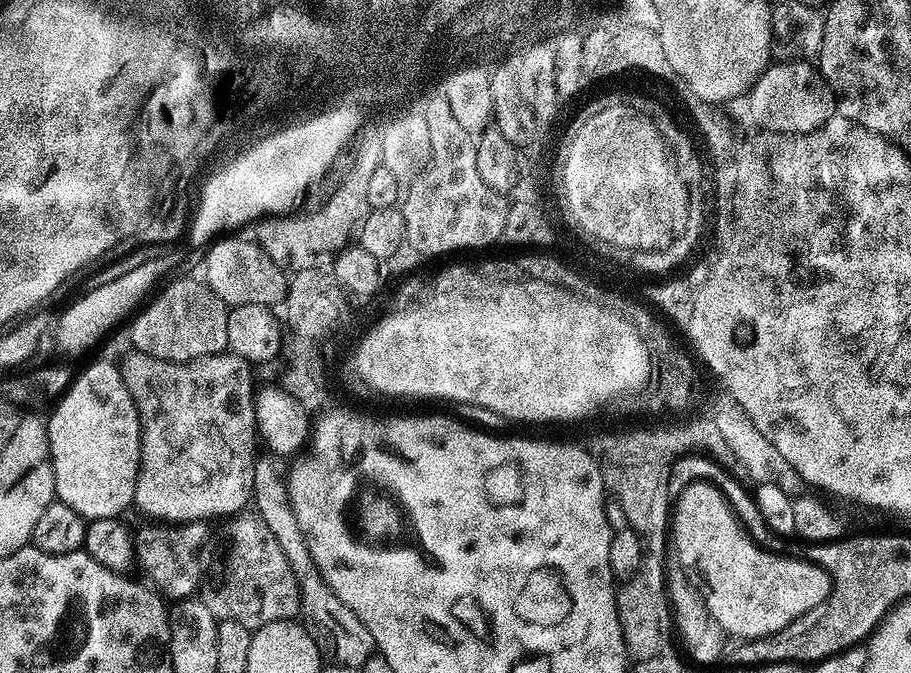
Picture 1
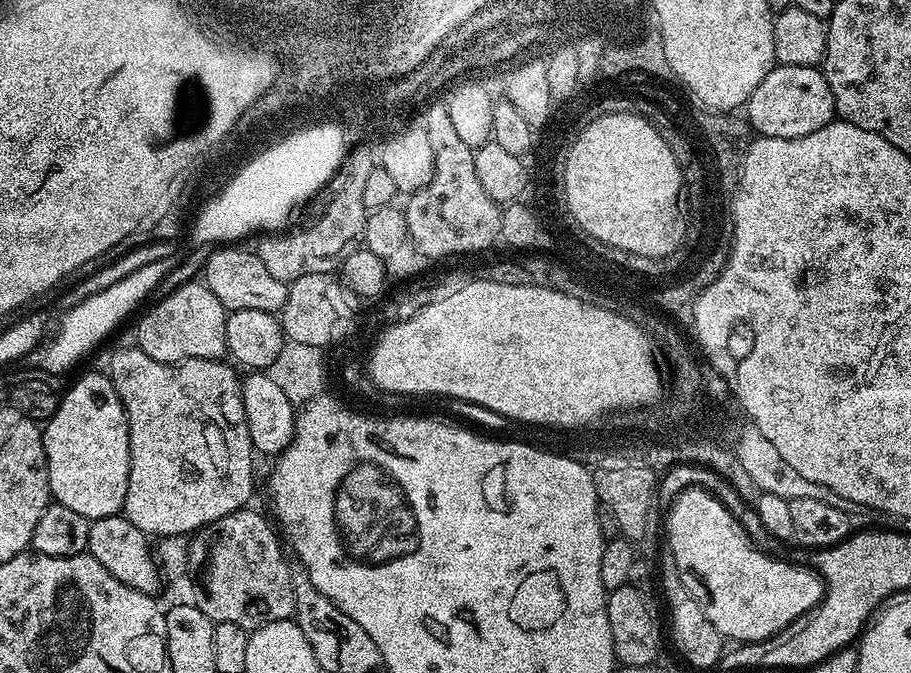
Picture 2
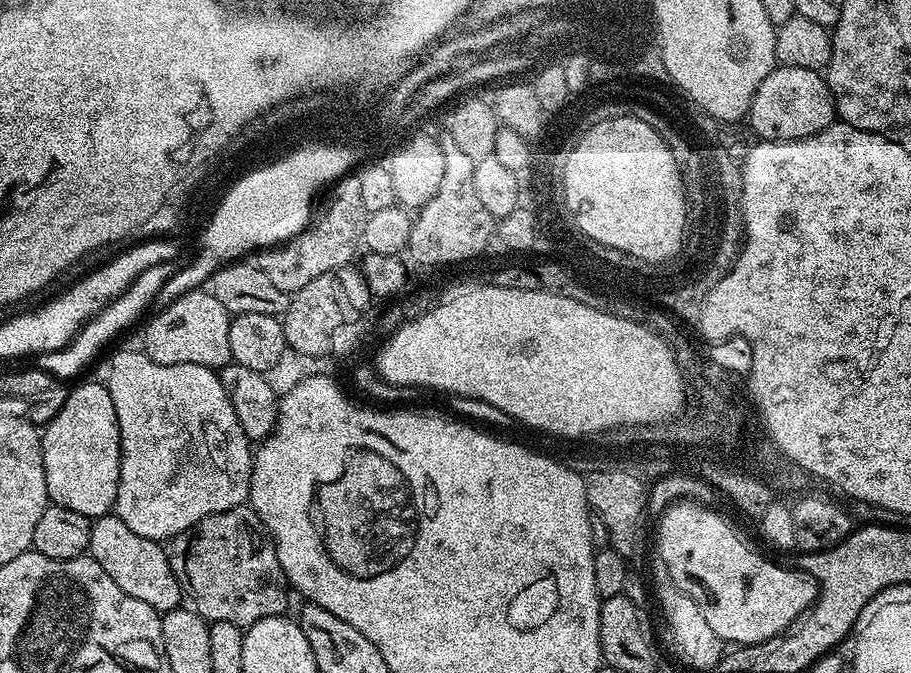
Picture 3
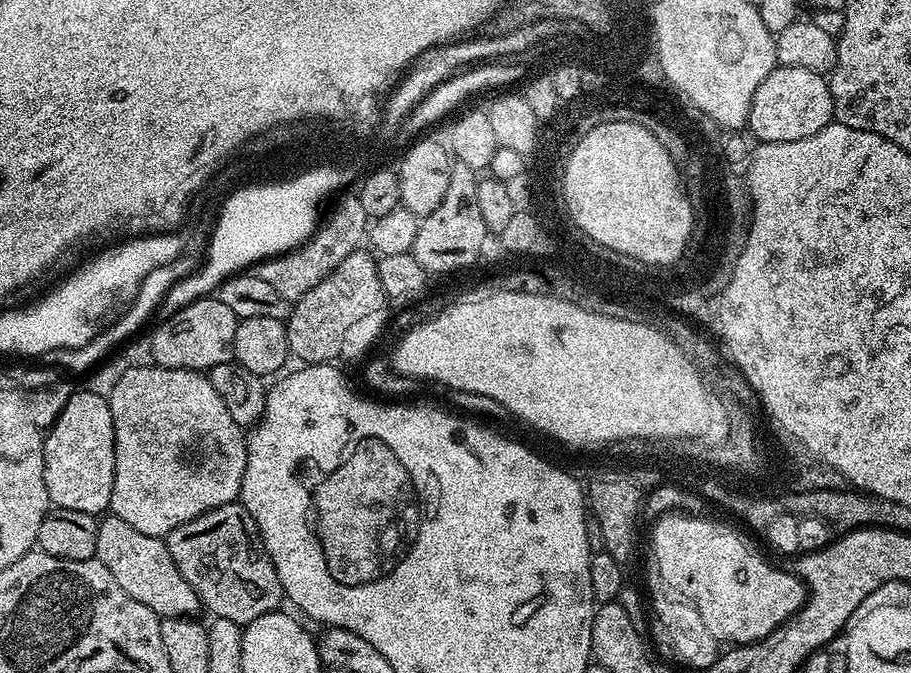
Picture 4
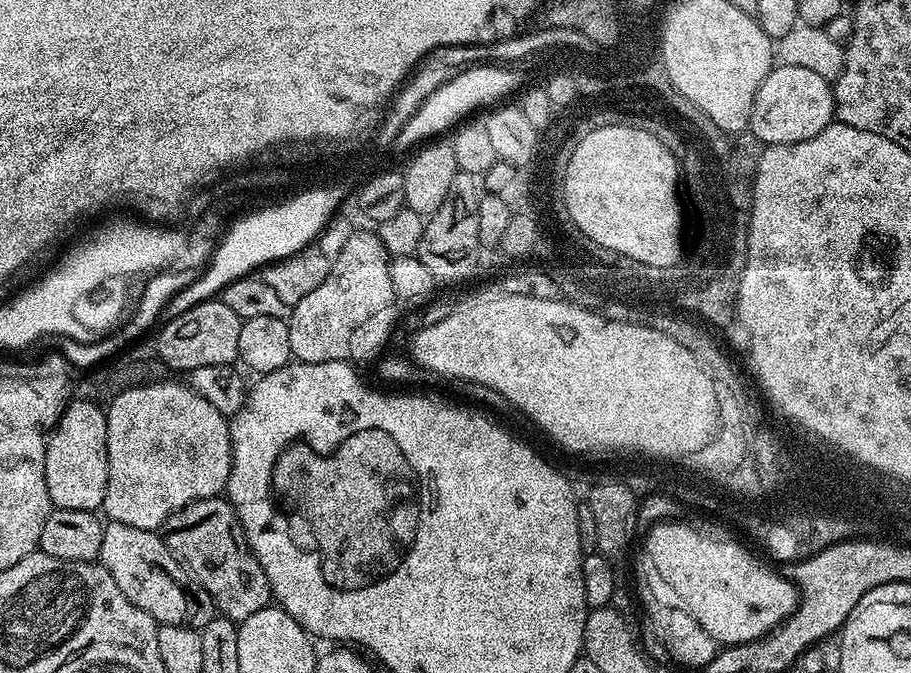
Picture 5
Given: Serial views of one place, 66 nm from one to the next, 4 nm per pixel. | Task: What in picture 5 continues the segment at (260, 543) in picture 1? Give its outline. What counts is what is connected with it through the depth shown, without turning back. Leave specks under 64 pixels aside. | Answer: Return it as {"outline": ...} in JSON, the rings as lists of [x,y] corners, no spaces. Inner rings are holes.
{"outline":[[[227,499],[199,500],[178,510],[164,523],[162,535],[176,559],[208,591],[219,615],[239,622],[269,607],[270,582],[258,558],[252,555],[240,519]]]}

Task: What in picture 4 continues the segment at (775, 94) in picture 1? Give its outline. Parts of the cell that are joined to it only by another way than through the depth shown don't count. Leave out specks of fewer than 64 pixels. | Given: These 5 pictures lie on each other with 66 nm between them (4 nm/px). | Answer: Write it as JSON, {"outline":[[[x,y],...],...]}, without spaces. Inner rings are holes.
{"outline":[[[777,66],[764,79],[762,86],[758,86],[758,90],[754,94],[754,102],[750,106],[746,128],[757,141],[777,144],[778,142],[798,142],[798,138],[810,138],[810,134],[818,134],[818,130],[822,130],[828,124],[833,123],[833,120],[832,95],[825,77],[814,74],[810,70]]]}

